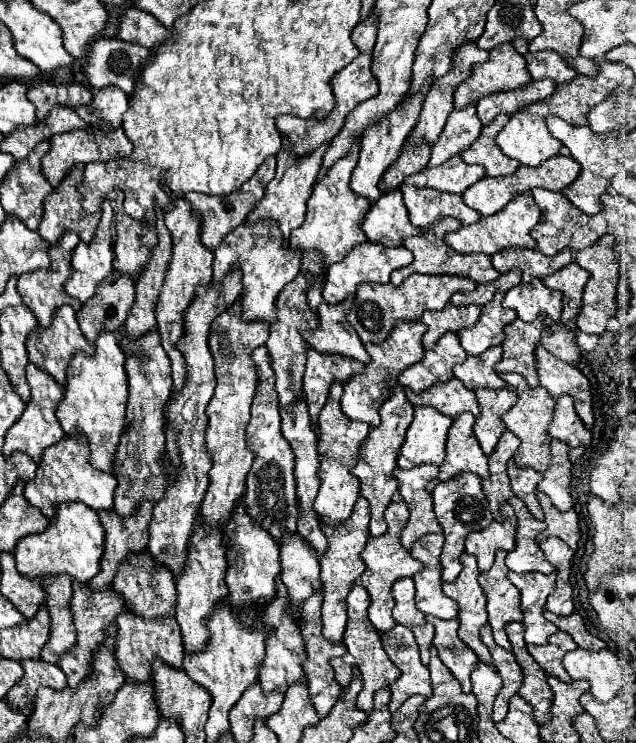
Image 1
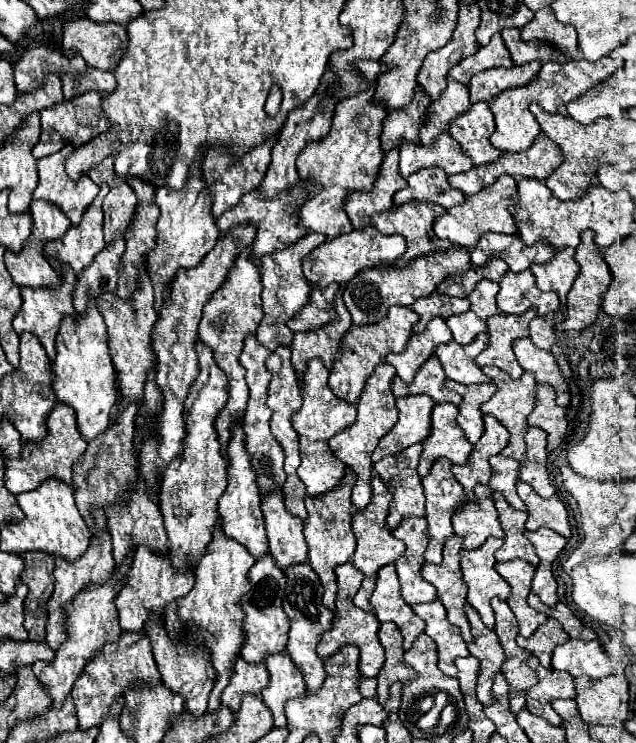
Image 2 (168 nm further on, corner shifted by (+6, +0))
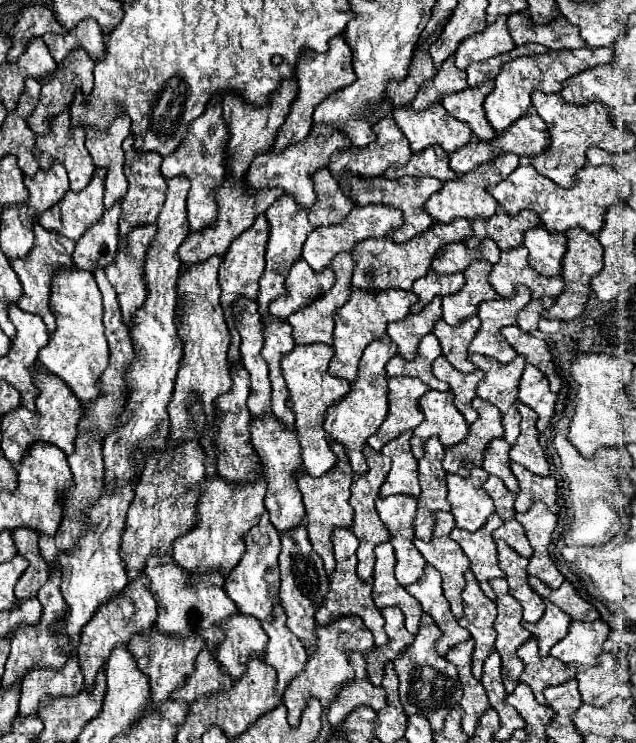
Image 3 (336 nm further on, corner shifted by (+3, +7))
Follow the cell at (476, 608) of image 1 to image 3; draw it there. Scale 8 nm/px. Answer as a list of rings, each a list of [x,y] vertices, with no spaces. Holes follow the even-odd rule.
[[[438,512],[432,540],[422,542],[416,538],[414,546],[420,550],[424,560],[442,574],[444,596],[450,602],[452,614],[460,620],[464,614],[460,594],[466,584],[464,574],[466,574],[466,570],[470,570],[470,564],[468,564],[470,560],[466,558],[462,548],[458,548],[458,544],[450,538],[450,532],[454,528],[456,528],[454,516],[450,512]]]

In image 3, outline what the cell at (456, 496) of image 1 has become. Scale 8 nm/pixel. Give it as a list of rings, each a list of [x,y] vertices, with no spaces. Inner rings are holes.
[[[432,436],[424,444],[424,458],[418,462],[418,478],[422,494],[418,498],[416,512],[416,538],[430,540],[434,530],[434,512],[450,512],[450,504],[446,500],[446,470],[442,468],[442,460],[446,456],[444,446],[436,436]]]

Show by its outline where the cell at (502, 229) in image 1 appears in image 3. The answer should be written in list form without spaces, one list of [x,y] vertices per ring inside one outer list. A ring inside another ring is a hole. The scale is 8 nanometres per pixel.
[[[504,154],[504,156],[498,156],[498,160],[494,160],[490,164],[482,164],[476,170],[468,172],[466,176],[460,176],[454,182],[446,182],[440,192],[430,196],[430,200],[426,202],[426,212],[440,224],[448,224],[450,220],[456,220],[456,218],[466,218],[466,220],[484,218],[484,220],[488,220],[488,216],[494,216],[498,210],[498,202],[490,196],[488,186],[496,184],[496,182],[504,180],[508,174],[512,174],[518,168],[518,162],[520,162],[518,156]]]

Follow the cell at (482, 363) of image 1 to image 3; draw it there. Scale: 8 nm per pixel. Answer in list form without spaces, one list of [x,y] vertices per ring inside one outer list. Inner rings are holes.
[[[478,316],[464,320],[460,326],[448,326],[444,320],[438,320],[434,326],[434,334],[440,340],[444,358],[460,372],[474,372],[474,364],[468,362],[468,346],[474,340],[480,328]]]

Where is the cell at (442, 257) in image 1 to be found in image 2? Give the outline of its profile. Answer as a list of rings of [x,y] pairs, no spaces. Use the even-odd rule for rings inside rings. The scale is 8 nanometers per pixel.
[[[411,201],[411,203],[403,203],[399,207],[393,207],[391,211],[385,211],[385,213],[375,213],[371,217],[373,221],[373,227],[377,227],[379,231],[383,231],[385,235],[393,235],[393,233],[399,233],[405,237],[407,241],[407,249],[405,253],[395,261],[397,267],[405,267],[411,259],[419,257],[419,255],[427,255],[427,253],[433,253],[433,251],[439,251],[439,249],[449,249],[453,247],[449,241],[445,239],[439,239],[431,227],[433,227],[433,221],[435,217],[439,215],[445,215],[445,209],[437,203],[427,203],[427,201]]]

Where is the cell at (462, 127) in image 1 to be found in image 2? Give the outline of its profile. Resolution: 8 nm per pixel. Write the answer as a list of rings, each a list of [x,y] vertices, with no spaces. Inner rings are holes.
[[[449,77],[445,91],[441,93],[439,99],[435,99],[431,103],[429,113],[419,129],[419,139],[423,141],[423,145],[431,145],[435,141],[437,133],[447,131],[451,117],[467,111],[469,105],[471,105],[471,101],[469,101],[467,85]]]

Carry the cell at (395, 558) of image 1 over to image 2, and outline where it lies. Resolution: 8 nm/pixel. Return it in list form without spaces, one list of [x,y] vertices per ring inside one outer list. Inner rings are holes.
[[[375,475],[371,479],[371,489],[373,489],[373,497],[369,501],[369,505],[365,509],[359,509],[353,513],[353,533],[357,537],[357,547],[355,547],[355,553],[353,553],[353,563],[355,567],[363,573],[363,583],[353,599],[353,603],[365,611],[371,611],[371,605],[369,605],[369,597],[371,597],[371,591],[375,589],[375,571],[387,563],[395,563],[395,559],[399,559],[399,555],[403,553],[403,541],[395,539],[387,525],[385,525],[385,519],[387,519],[387,507],[391,503],[391,495],[389,491],[385,489],[385,483],[381,481],[379,475]]]

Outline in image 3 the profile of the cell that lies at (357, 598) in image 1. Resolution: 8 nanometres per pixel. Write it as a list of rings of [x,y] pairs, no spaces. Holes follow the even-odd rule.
[[[336,528],[334,534],[332,534],[332,544],[334,544],[334,558],[336,558],[336,570],[330,578],[330,592],[326,594],[326,600],[322,604],[322,608],[316,612],[316,622],[320,626],[328,626],[330,622],[342,618],[342,616],[360,616],[366,624],[366,628],[374,634],[374,644],[376,646],[386,646],[388,644],[388,636],[384,632],[384,616],[380,614],[380,610],[376,608],[374,604],[374,598],[372,598],[372,586],[362,582],[358,576],[356,576],[356,550],[358,550],[358,540],[352,532],[348,530],[342,530],[342,528]]]

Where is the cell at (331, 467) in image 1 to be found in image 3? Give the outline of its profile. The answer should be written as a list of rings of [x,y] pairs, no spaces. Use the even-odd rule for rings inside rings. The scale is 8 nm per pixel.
[[[306,344],[306,346],[296,346],[288,356],[282,358],[282,372],[290,392],[288,406],[296,416],[296,434],[302,448],[302,464],[306,474],[314,478],[324,476],[338,462],[336,454],[330,448],[330,442],[322,424],[326,420],[326,410],[338,404],[350,392],[350,382],[328,374],[328,362],[332,354],[334,354],[332,346]]]

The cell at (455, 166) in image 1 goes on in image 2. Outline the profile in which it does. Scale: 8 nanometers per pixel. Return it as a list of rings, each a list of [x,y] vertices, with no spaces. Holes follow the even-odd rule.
[[[445,131],[437,135],[433,145],[423,143],[403,143],[401,147],[401,163],[399,171],[403,177],[423,169],[423,167],[441,167],[447,175],[463,173],[473,167],[469,155],[461,149],[461,145]]]

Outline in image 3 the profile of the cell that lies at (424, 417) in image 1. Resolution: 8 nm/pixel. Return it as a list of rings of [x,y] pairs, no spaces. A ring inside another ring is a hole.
[[[388,378],[388,416],[374,436],[368,438],[368,444],[380,452],[384,444],[394,440],[406,430],[422,424],[422,412],[418,408],[418,398],[422,398],[430,388],[418,378]]]

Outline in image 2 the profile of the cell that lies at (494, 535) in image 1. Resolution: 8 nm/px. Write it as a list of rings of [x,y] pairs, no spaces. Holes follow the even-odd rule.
[[[477,485],[475,501],[467,501],[455,509],[453,529],[463,537],[463,549],[481,547],[487,537],[503,537],[495,505],[491,503],[491,489],[487,485]]]

